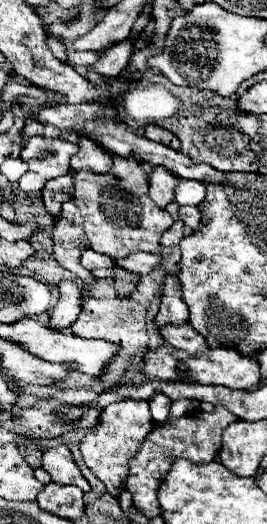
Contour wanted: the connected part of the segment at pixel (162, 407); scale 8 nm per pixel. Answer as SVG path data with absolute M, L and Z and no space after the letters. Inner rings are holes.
M154 394L150 398L150 412L157 423L165 422L169 417L169 398L164 394Z

